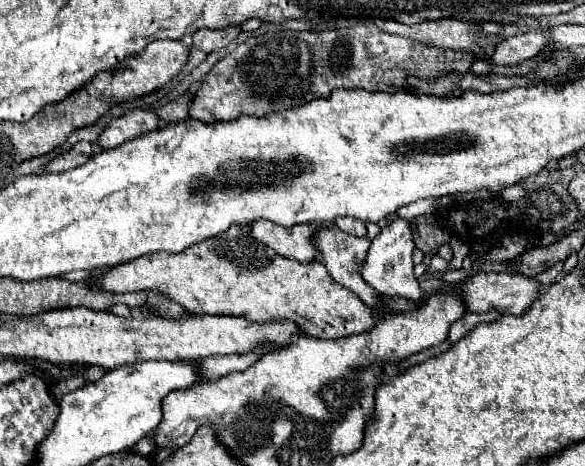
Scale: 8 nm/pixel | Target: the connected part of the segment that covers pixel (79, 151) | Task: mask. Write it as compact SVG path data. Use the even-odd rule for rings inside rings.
M79 141L77 145L73 145L67 153L59 155L57 159L53 159L45 169L47 171L67 171L67 169L73 169L73 167L79 167L83 165L85 161L89 161L93 157L93 145L87 143L87 141Z

